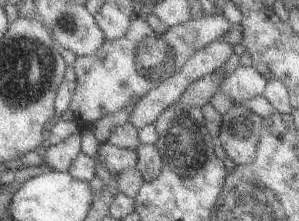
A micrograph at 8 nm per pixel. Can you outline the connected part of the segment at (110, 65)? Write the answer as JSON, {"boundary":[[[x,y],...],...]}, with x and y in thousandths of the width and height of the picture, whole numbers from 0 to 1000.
{"boundary":[[[438,104],[395,176],[348,181],[314,240],[251,262],[247,403],[227,493],[261,552],[308,561],[405,484],[445,480],[485,430],[485,376],[438,376]]]}

